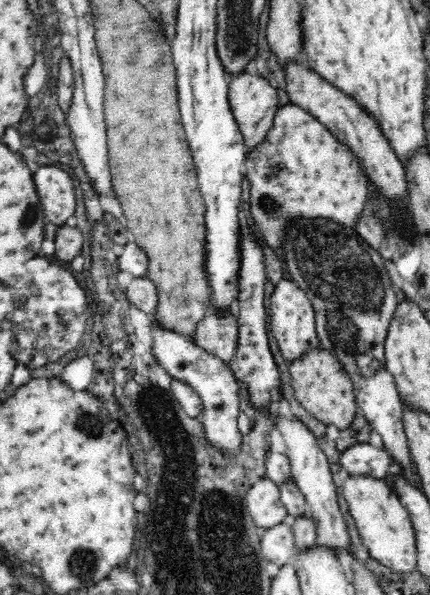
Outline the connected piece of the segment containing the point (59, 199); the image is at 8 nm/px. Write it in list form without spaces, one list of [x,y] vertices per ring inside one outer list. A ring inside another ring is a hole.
[[[41,166],[35,172],[35,186],[37,186],[37,194],[39,194],[39,200],[41,200],[47,222],[59,226],[65,225],[67,218],[75,214],[75,190],[69,174],[55,168],[55,166]]]

